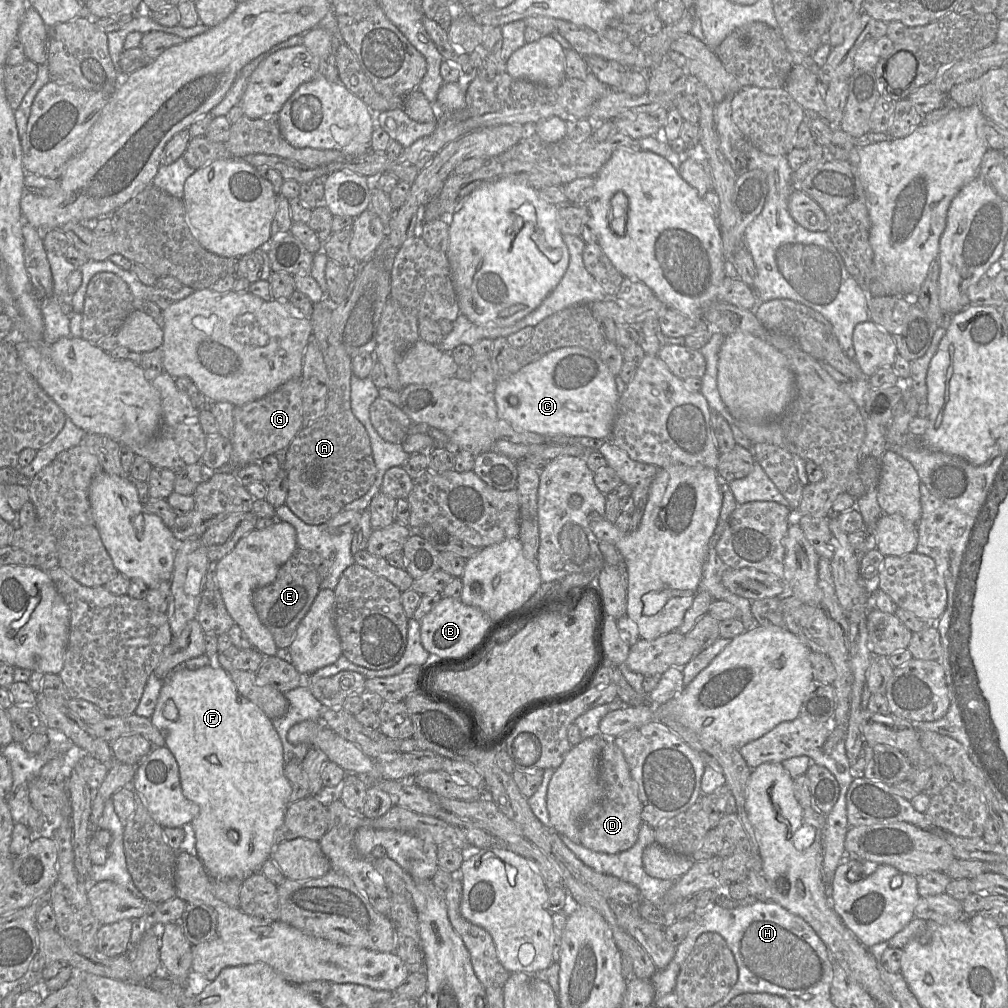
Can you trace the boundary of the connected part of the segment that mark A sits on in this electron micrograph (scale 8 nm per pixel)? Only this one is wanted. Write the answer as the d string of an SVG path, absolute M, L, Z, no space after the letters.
M325 296L313 304L309 318L313 338L318 342L328 373L326 409L315 422L297 433L288 446L283 463L288 476L286 505L309 525L327 523L345 505L364 496L377 474L368 433L351 410L351 357L336 337L332 324L333 304Z

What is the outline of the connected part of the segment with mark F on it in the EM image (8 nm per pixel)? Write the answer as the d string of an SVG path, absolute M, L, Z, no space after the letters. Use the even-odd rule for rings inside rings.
M214 662L213 665L201 667L196 670L185 668L178 669L166 680L163 680L163 685L150 721L163 735L165 746L170 750L177 761L183 795L199 806L199 814L190 824L195 836L196 856L204 865L209 877L211 876L218 879L234 878L244 881L250 875L258 872L263 863L271 857L275 848L275 834L284 822L286 812L290 805L289 799L292 791L285 774L282 741L272 724L272 720L268 718L256 704L239 693L229 673ZM230 830L234 830L239 834L239 840L236 843L228 838L228 832Z

